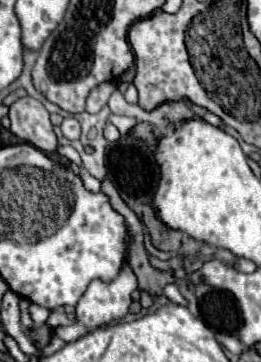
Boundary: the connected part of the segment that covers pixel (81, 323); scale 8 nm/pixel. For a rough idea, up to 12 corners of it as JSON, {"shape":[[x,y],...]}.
{"shape":[[128,264],[110,284],[94,280],[76,306],[76,322],[54,336],[80,336],[126,316],[138,288]]}

